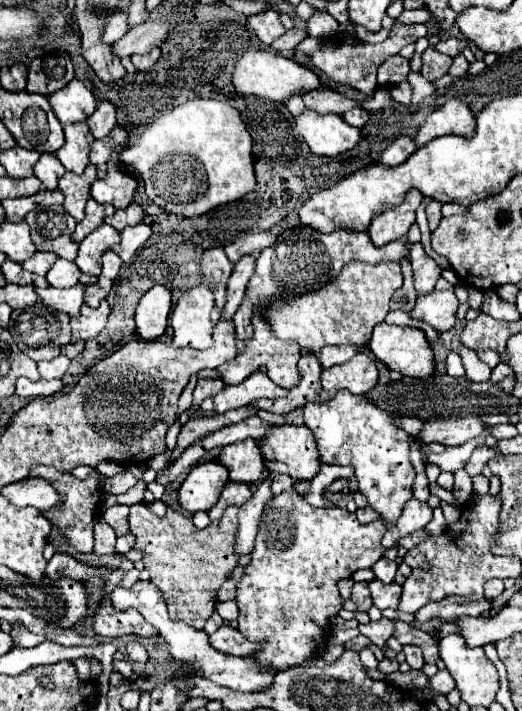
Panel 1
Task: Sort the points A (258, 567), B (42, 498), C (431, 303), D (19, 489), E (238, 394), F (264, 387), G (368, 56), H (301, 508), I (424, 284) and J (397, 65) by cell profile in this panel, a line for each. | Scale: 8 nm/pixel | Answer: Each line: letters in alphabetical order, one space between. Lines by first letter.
A H
B D
C
E F
G
I
J

